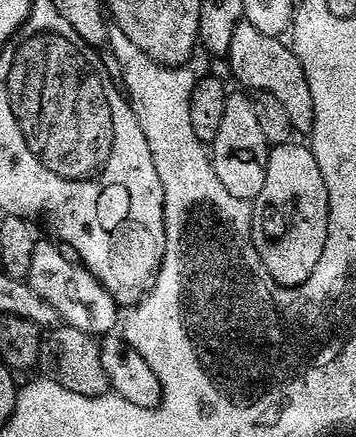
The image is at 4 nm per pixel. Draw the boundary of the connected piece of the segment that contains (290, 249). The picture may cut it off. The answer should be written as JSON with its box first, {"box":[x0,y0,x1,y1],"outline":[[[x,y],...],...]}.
{"box":[254,144,332,289],"outline":[[[307,144],[277,145],[268,158],[266,187],[254,205],[256,250],[270,275],[287,289],[298,289],[314,275],[332,224],[332,204],[318,159]]]}

